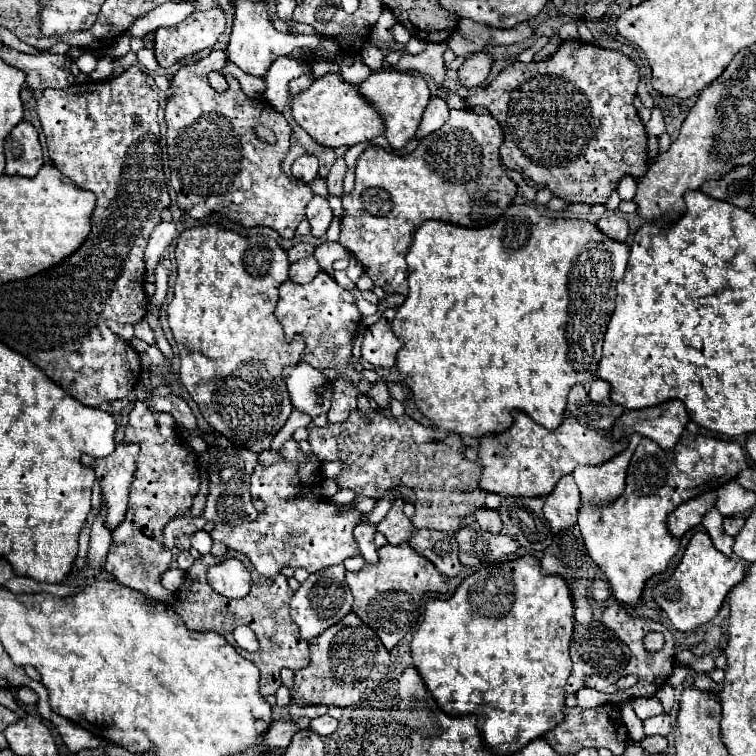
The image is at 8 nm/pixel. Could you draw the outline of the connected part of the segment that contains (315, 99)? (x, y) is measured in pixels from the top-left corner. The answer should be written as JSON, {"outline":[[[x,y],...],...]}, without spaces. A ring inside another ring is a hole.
{"outline":[[[328,73],[316,79],[306,91],[298,93],[292,99],[292,117],[316,143],[332,149],[352,147],[384,133],[382,117],[378,111],[358,95],[356,85],[346,83],[336,73]]]}

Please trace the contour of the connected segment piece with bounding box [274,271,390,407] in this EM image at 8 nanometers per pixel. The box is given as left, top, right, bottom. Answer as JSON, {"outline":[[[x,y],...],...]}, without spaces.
{"outline":[[[320,271],[314,277],[314,281],[308,283],[308,285],[298,285],[298,283],[292,283],[292,281],[282,283],[280,285],[280,301],[278,301],[274,315],[282,323],[288,343],[292,341],[294,335],[304,337],[306,347],[302,351],[302,361],[314,365],[316,369],[330,367],[338,375],[344,375],[350,381],[354,381],[356,389],[362,395],[376,401],[380,407],[390,405],[390,393],[388,393],[386,381],[370,383],[352,369],[352,341],[354,341],[356,329],[360,325],[360,311],[356,307],[356,297],[348,289],[340,287],[334,281],[334,277]]]}

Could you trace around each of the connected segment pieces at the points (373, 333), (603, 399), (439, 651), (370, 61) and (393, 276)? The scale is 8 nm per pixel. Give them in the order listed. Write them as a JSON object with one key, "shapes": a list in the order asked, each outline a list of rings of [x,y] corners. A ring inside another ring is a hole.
{"shapes":[[[[386,309],[378,323],[370,325],[364,333],[362,341],[362,359],[368,361],[374,367],[394,367],[396,365],[396,353],[402,347],[402,343],[392,333],[392,319],[396,309]]],[[[602,379],[592,381],[590,399],[596,401],[596,403],[602,403],[602,405],[612,405],[612,401],[610,401],[610,383],[606,383]]],[[[526,555],[466,577],[448,601],[428,601],[424,621],[410,643],[414,667],[438,707],[450,717],[476,715],[480,735],[492,755],[512,755],[552,731],[564,719],[564,685],[570,677],[568,655],[574,627],[574,603],[566,581],[542,577],[536,557]]],[[[366,45],[361,52],[364,63],[372,70],[382,67],[384,53],[382,50],[372,45]]],[[[450,109],[450,119],[446,121],[446,125],[442,125],[438,131],[426,135],[412,153],[408,153],[408,155],[392,155],[392,153],[386,153],[382,147],[370,147],[370,149],[366,149],[358,157],[358,161],[356,161],[356,183],[354,183],[354,189],[342,197],[342,205],[344,205],[344,213],[346,215],[344,215],[342,223],[340,223],[340,245],[346,247],[358,259],[358,263],[362,263],[366,275],[374,281],[376,287],[382,287],[386,293],[408,295],[408,265],[406,265],[404,257],[406,257],[406,253],[408,253],[408,249],[412,245],[412,237],[414,237],[416,229],[424,221],[432,221],[434,219],[434,221],[444,221],[444,223],[452,223],[452,225],[460,225],[460,227],[478,229],[478,227],[492,225],[494,221],[498,221],[498,217],[502,217],[502,213],[514,203],[514,197],[516,197],[516,183],[512,179],[508,179],[508,173],[504,171],[504,167],[500,163],[498,147],[502,145],[502,141],[504,141],[502,129],[500,129],[498,121],[490,113],[488,115],[478,115],[472,109]]]]}

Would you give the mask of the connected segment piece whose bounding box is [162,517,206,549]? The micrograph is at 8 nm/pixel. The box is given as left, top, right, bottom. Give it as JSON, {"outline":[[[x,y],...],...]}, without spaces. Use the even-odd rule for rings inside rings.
{"outline":[[[176,517],[176,519],[172,519],[164,527],[162,545],[166,549],[172,549],[176,537],[180,537],[180,535],[192,535],[192,533],[200,531],[204,525],[206,525],[206,519],[204,517]]]}

